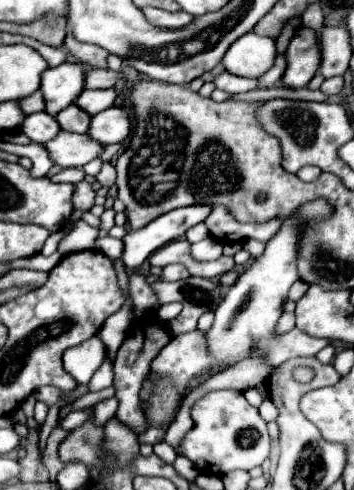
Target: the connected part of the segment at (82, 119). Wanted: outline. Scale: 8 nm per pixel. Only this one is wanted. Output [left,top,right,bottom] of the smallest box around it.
[56,104,92,132]

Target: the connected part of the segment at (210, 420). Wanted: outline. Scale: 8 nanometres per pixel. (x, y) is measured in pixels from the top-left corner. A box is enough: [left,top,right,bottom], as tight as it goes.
[182,390,270,474]

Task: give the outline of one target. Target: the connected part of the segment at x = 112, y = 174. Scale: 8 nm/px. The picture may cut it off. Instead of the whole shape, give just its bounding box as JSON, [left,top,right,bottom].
[96,162,116,188]

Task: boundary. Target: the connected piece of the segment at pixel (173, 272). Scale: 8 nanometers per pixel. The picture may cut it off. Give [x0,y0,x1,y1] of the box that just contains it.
[160,264,188,282]

